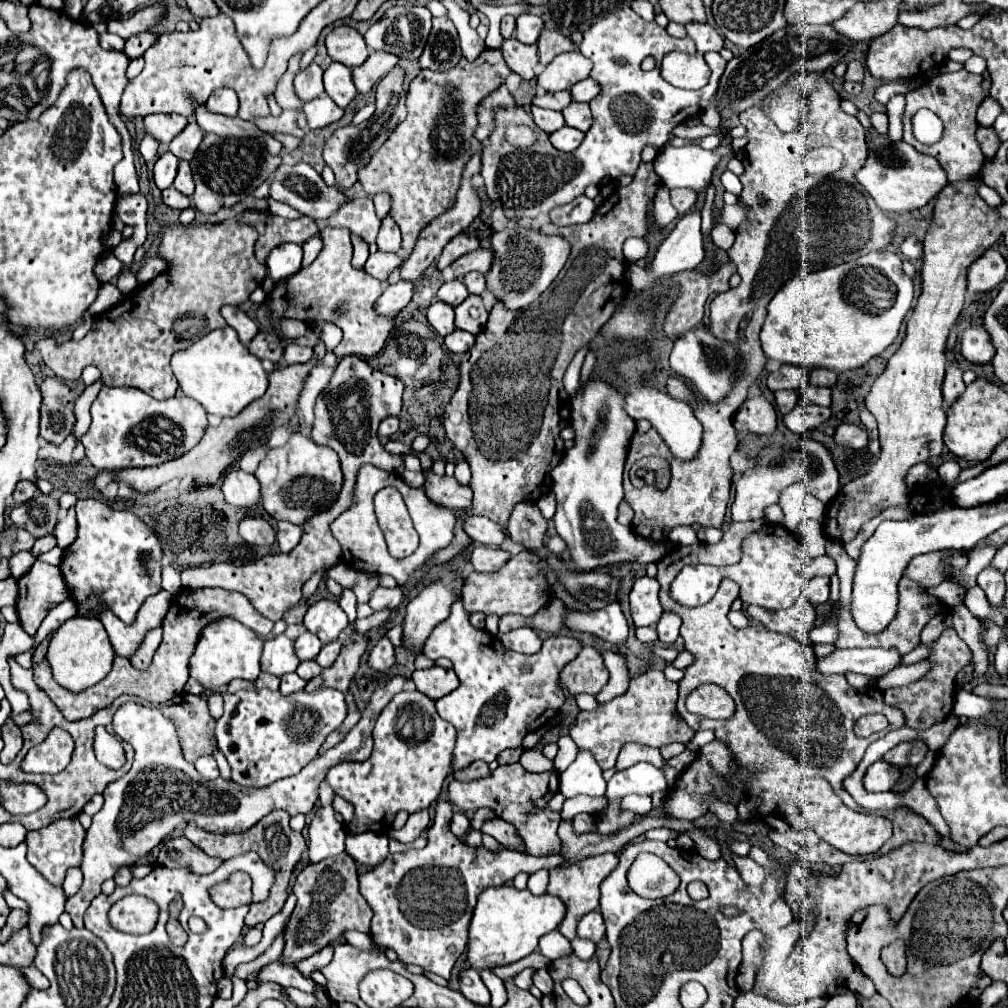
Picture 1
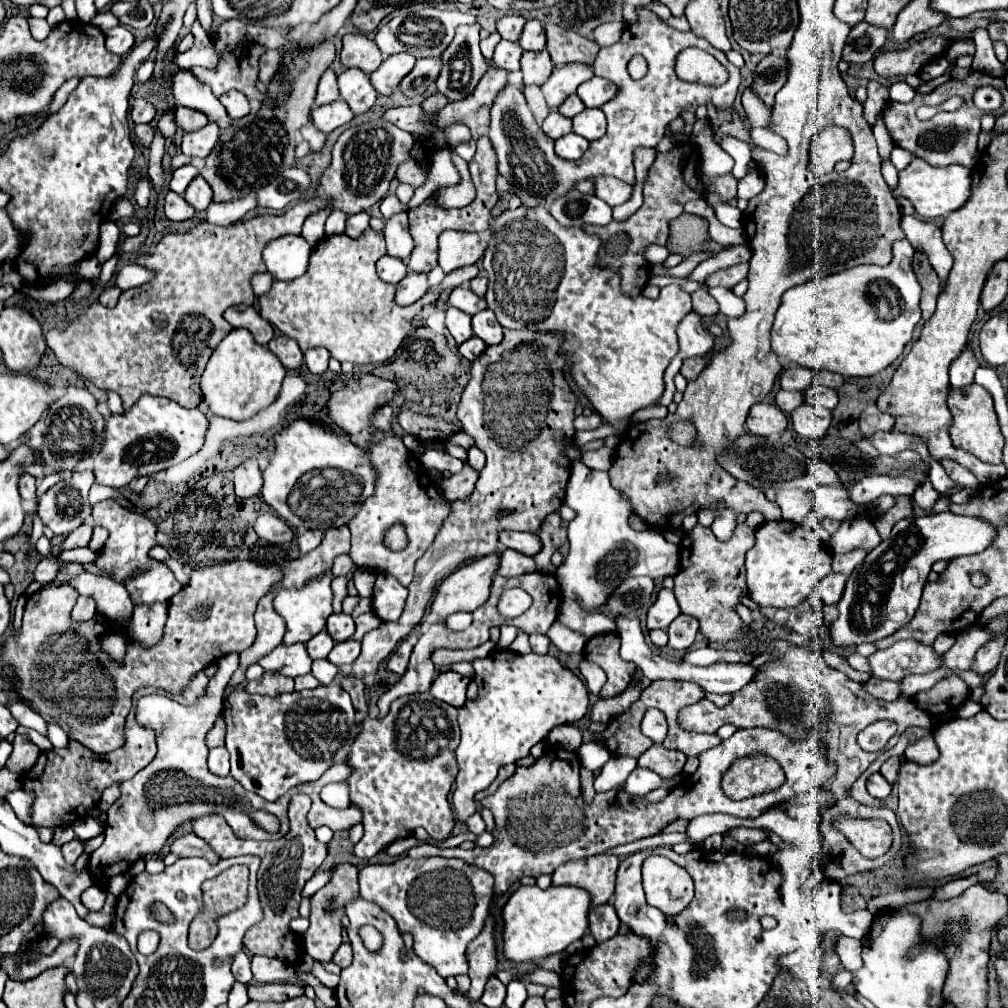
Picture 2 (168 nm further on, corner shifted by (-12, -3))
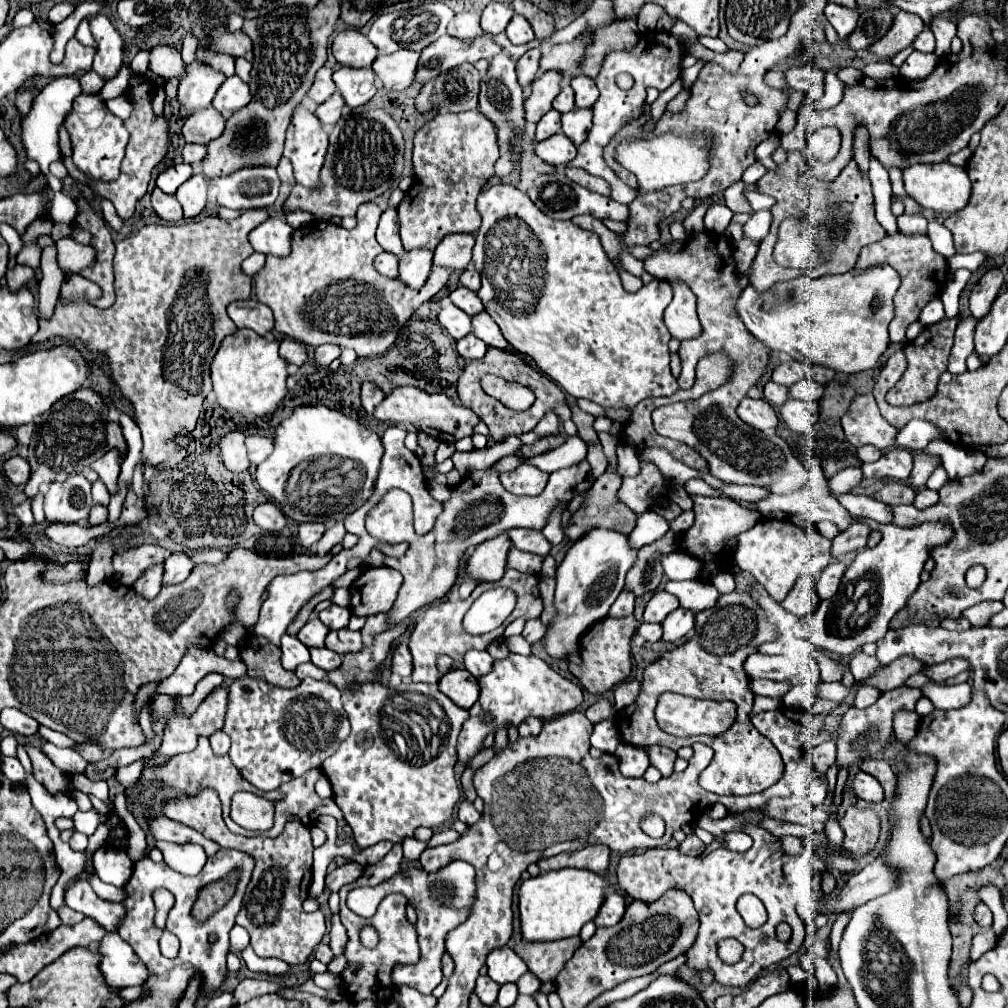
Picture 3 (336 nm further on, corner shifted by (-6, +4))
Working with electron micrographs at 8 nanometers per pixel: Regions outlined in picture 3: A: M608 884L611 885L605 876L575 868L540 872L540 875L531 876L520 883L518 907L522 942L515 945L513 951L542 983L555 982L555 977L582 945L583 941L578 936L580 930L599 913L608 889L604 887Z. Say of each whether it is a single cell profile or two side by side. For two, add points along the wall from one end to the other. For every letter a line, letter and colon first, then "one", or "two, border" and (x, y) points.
A: two, border (577, 936), (567, 936), (563, 939), (542, 943), (522, 942)

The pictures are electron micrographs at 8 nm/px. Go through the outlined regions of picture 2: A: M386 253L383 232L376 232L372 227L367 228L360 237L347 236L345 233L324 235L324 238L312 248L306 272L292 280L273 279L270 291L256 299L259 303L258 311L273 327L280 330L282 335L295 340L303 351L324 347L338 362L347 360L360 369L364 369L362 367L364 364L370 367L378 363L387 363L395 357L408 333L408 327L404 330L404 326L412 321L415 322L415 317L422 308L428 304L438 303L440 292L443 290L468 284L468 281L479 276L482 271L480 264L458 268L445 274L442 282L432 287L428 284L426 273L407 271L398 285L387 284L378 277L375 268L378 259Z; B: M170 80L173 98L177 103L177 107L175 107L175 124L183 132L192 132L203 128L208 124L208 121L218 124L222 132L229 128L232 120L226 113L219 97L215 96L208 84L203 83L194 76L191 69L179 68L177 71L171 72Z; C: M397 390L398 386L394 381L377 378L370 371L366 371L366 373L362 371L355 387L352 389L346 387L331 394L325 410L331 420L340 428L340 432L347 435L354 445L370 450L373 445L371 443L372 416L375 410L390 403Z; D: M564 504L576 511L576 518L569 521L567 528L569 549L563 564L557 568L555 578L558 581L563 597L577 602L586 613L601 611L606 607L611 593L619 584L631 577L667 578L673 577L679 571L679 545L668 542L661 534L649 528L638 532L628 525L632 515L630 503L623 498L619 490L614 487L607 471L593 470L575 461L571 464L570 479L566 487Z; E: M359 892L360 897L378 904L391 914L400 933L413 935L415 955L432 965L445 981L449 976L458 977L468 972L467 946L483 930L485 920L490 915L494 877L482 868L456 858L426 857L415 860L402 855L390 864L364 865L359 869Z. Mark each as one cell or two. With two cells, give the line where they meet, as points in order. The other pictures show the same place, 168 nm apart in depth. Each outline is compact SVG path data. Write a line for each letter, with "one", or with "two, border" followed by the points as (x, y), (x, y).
A: two, border (397, 285), (394, 298), (400, 305), (407, 305), (416, 301), (431, 287)
B: two, border (177, 105), (183, 104), (197, 109), (209, 120)
C: one
D: one
E: one

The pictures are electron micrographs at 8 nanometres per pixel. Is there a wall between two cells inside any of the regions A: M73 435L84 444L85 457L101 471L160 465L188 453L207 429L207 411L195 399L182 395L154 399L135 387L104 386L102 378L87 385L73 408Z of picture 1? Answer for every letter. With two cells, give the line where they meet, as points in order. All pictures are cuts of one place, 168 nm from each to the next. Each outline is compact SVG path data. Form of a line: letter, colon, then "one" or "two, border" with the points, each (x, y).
A: two, border (104, 386), (89, 406), (90, 423), (81, 435), (81, 438)

